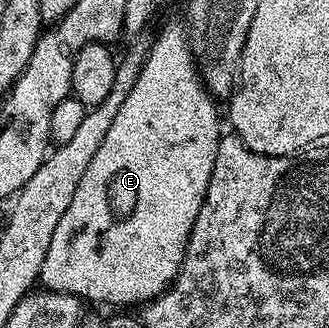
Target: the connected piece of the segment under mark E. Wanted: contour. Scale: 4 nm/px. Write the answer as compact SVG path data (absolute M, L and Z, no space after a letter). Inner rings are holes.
M167 24L152 40L131 93L124 98L103 145L87 166L67 213L51 236L39 280L44 290L66 291L82 301L106 299L118 303L118 308L129 309L132 303L153 302L168 289L181 268L189 234L211 181L211 169L215 169L223 119L217 116L213 103L214 96L206 91L189 47L188 30L182 24Z

